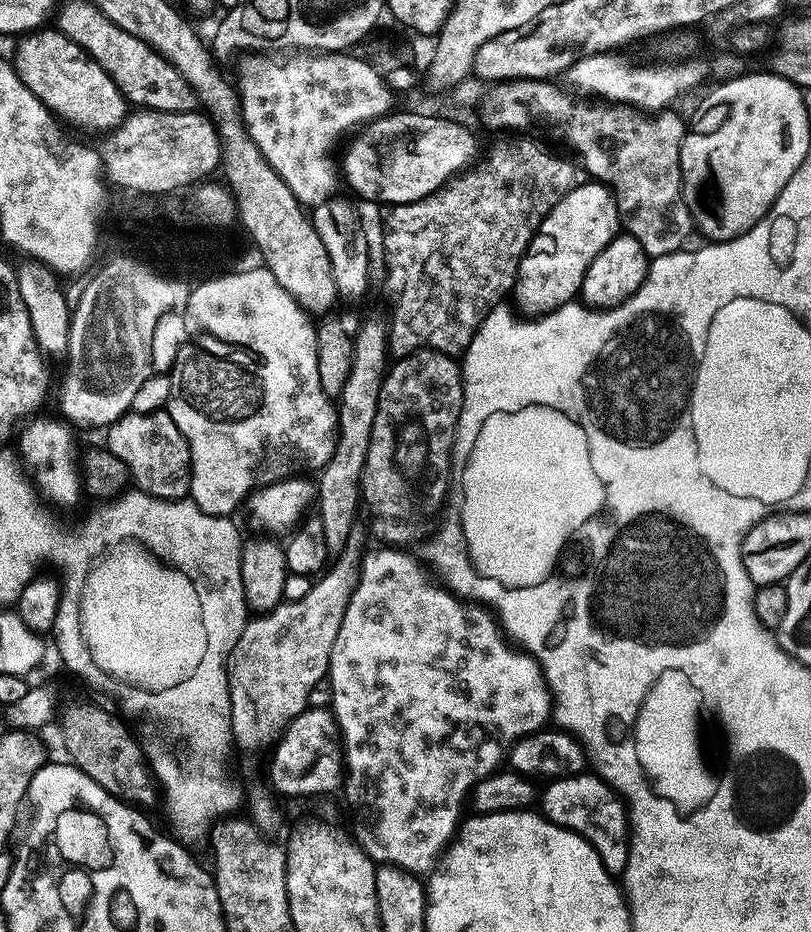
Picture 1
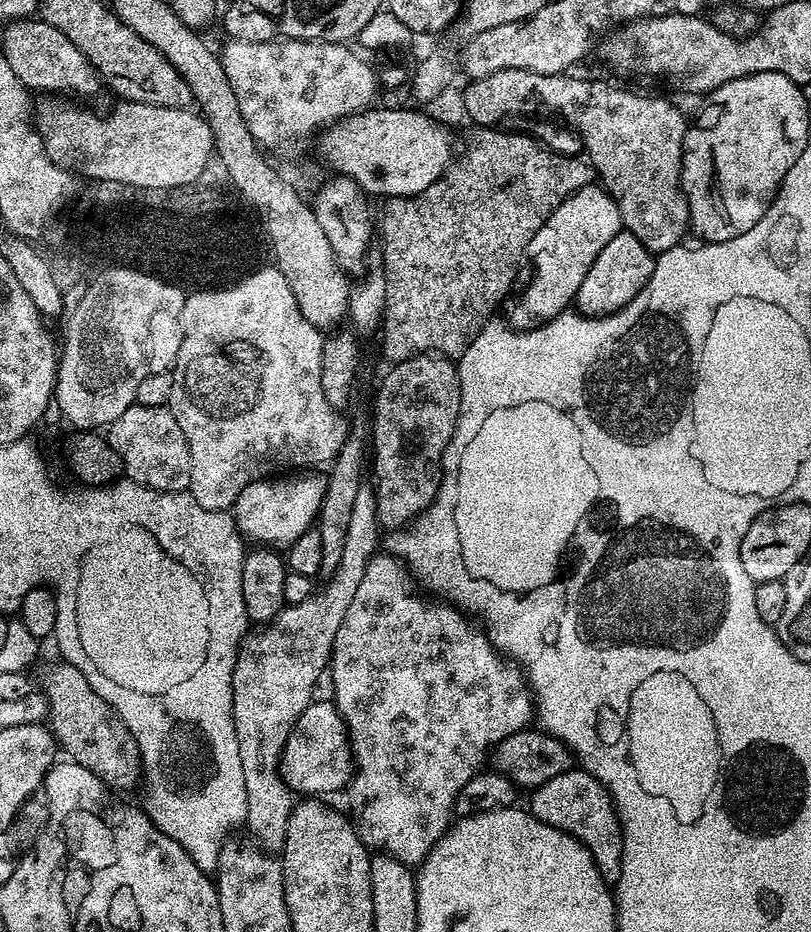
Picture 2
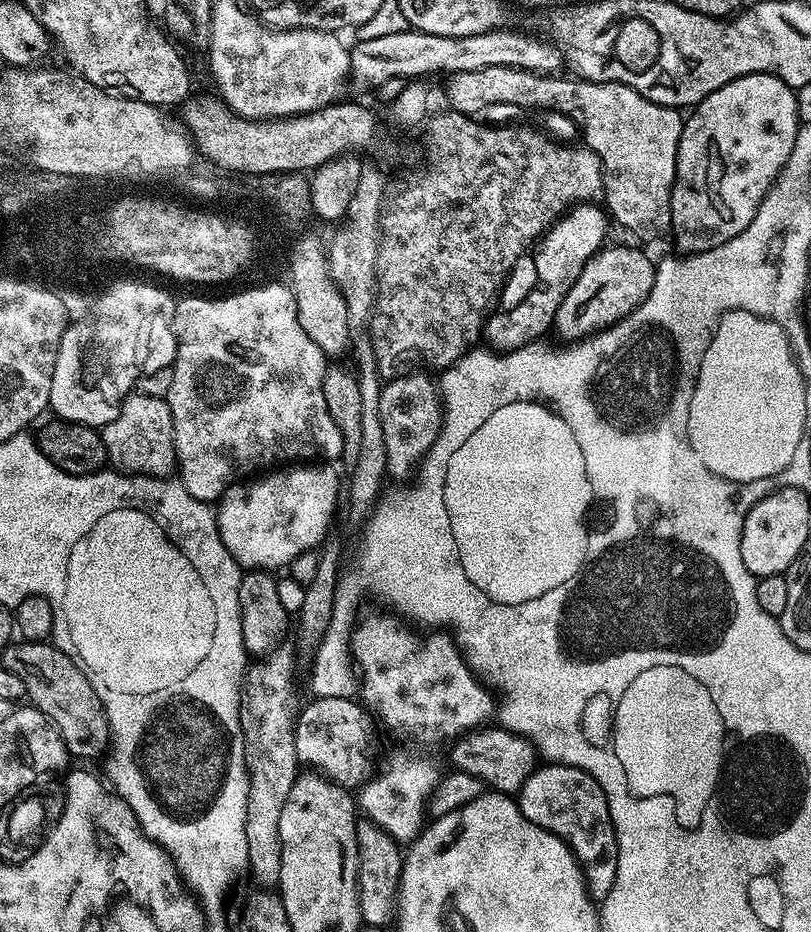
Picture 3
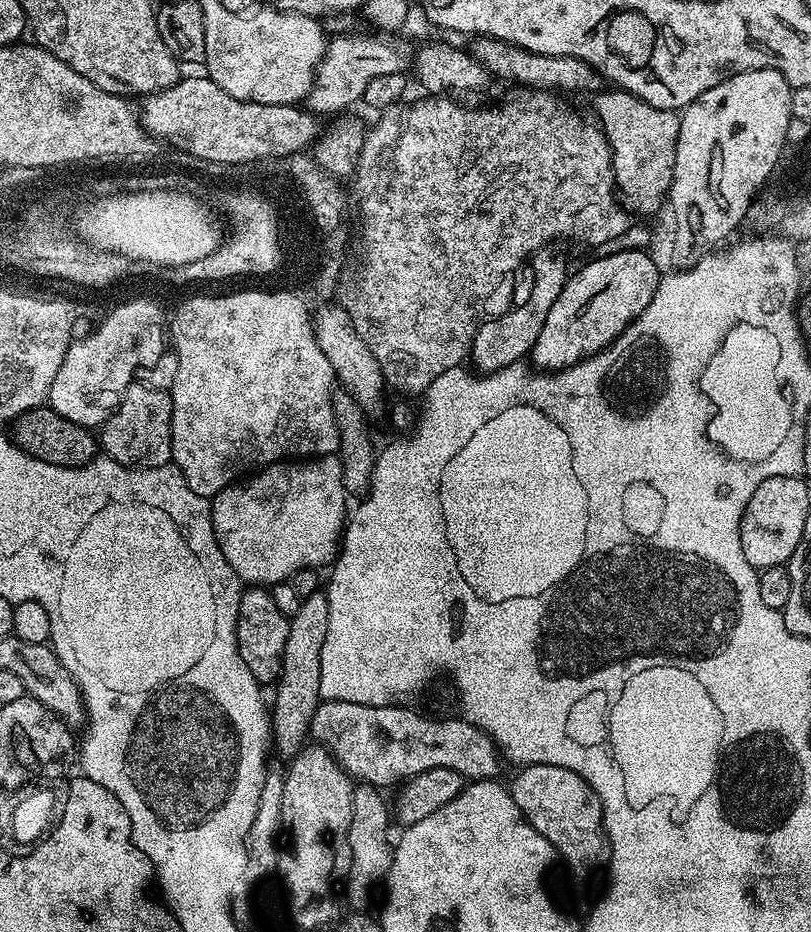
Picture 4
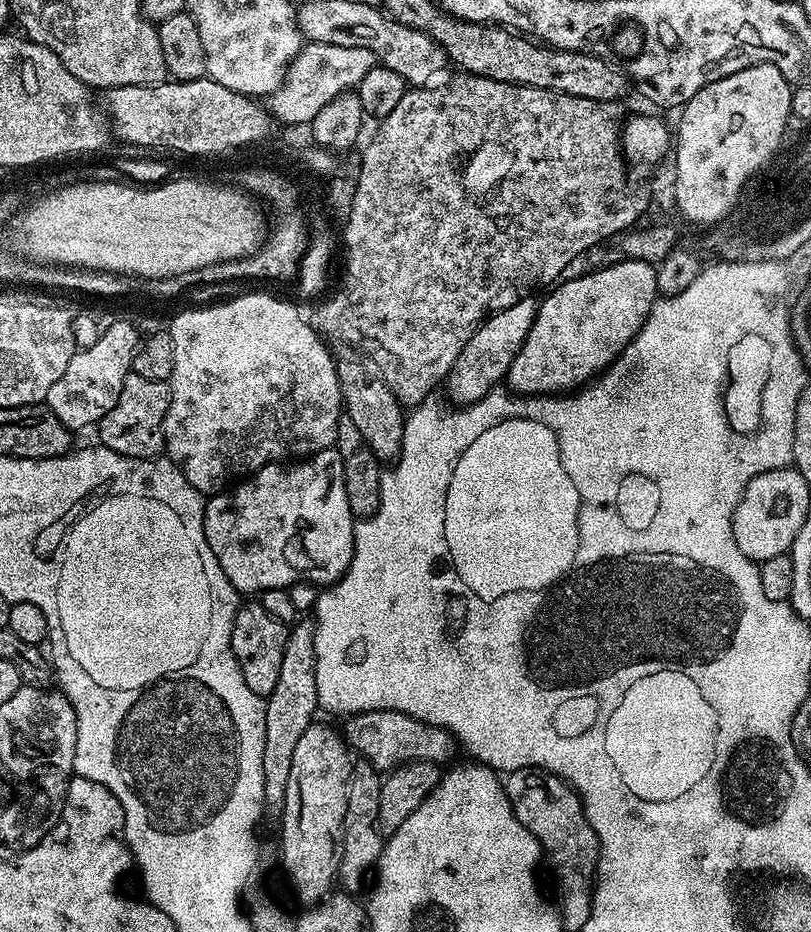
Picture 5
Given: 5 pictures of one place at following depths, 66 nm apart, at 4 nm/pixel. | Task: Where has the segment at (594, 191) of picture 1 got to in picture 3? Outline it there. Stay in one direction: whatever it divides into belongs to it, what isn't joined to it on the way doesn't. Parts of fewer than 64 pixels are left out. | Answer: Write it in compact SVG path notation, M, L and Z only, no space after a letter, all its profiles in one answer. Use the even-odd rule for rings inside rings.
M599 203L573 204L536 241L531 253L532 264L536 267L536 285L525 294L521 304L516 304L505 312L493 311L482 329L483 339L497 353L513 352L515 348L543 341L547 337L544 335L553 331L558 306L562 306L562 300L566 294L570 294L570 286L578 282L578 274L582 274L592 255L605 247L604 235L608 232L608 224L610 225L609 217Z

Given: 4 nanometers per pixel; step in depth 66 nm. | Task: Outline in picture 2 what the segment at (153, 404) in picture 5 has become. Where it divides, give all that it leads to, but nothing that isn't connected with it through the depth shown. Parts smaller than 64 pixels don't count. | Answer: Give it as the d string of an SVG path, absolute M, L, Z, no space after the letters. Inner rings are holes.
M131 404L106 428L108 444L122 460L124 476L159 492L183 492L190 482L190 450L171 408Z

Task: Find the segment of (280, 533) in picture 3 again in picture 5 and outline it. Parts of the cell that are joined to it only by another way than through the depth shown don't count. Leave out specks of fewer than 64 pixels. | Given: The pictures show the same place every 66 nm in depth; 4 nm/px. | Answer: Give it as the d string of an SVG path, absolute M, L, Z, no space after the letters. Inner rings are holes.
M333 446L295 462L268 464L243 482L209 495L204 505L204 529L206 542L210 542L222 574L230 578L241 594L259 594L268 588L288 589L297 580L307 580L317 586L336 584L348 572L354 554L354 517L350 502L346 502L339 450Z

